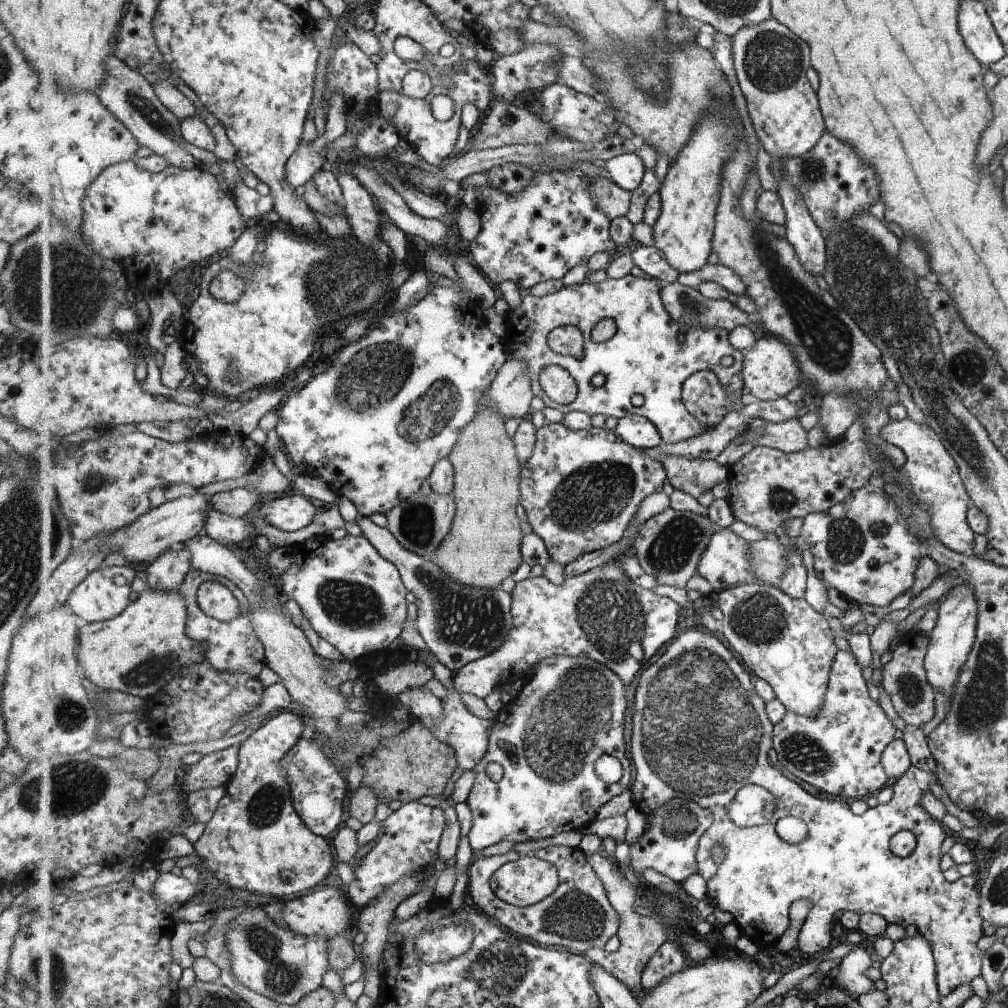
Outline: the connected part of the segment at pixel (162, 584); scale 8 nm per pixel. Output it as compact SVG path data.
M185 544L169 549L154 563L144 568L147 584L151 589L179 590L192 567L192 554Z

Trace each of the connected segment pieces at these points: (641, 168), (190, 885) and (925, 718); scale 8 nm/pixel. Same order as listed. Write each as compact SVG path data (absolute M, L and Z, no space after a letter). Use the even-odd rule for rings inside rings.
M626 153L606 162L611 180L624 190L633 193L640 188L647 172L643 159L637 153Z
M168 872L159 874L153 890L154 894L167 905L179 904L181 907L193 894L203 890L202 883L202 880L194 883L183 874L177 875Z
M907 632L898 638L891 651L891 659L884 664L881 673L881 684L885 694L897 713L905 722L917 728L922 728L933 718L933 686L925 676L924 658L927 654L928 638L917 632Z

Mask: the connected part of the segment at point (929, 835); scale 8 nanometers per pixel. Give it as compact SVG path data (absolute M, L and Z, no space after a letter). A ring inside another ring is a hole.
M910 767L899 777L892 780L891 799L885 804L878 804L862 815L853 814L851 806L841 800L826 800L811 796L799 784L789 780L789 788L781 790L781 804L777 804L775 820L788 816L804 818L809 824L817 822L821 836L827 836L823 830L827 822L831 824L831 840L804 840L799 844L788 843L777 834L776 822L763 826L740 827L733 819L715 821L708 832L701 837L697 853L698 872L708 884L708 895L716 907L729 912L733 920L740 926L742 934L753 940L759 948L774 946L786 934L791 926L790 906L799 899L811 899L813 910L801 927L798 947L809 957L819 956L833 942L833 920L845 911L853 911L861 916L875 913L885 918L886 924L898 924L905 928L913 925L919 934L929 943L932 957L935 959L936 990L945 996L960 986L969 983L971 978L979 974L979 950L977 940L981 938L981 914L979 896L977 896L977 880L972 874L947 882L939 870L939 846L945 838L943 828L938 820L933 820L921 804L921 796L929 790L929 784L935 784L935 776L931 771ZM899 831L914 834L915 846L904 857L895 856L889 850L890 838ZM716 847L724 848L724 859L718 863L712 857Z

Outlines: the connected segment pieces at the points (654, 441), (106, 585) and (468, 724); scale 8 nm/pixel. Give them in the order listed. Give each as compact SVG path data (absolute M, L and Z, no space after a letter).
M630 415L619 419L615 432L634 448L649 449L663 444L657 426L641 415Z
M127 564L122 567L99 568L93 571L71 593L66 606L81 623L106 621L119 616L131 603L131 584L137 576L137 567Z
M435 660L431 663L431 667L433 672L435 672L433 677L442 684L447 693L446 697L441 699L441 702L444 704L443 718L438 722L437 727L431 727L430 729L438 739L446 742L455 750L457 766L462 772L474 770L475 765L483 758L487 750L490 741L489 735L494 727L494 720L479 718L470 711L470 708L467 708L465 701L462 699L462 693L453 684L453 672L443 665L442 662Z

